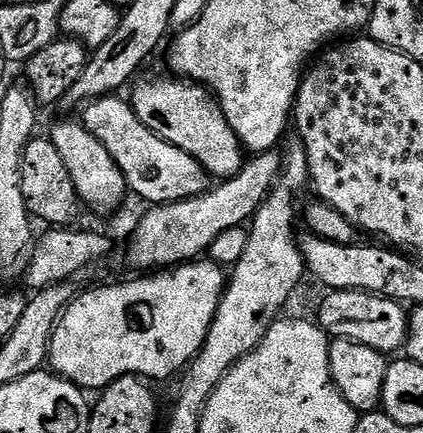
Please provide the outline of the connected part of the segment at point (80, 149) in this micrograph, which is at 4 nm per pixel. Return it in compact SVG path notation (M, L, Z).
M64 120L53 126L50 138L54 146L58 146L58 154L62 157L62 162L66 162L66 170L70 170L70 182L74 182L74 190L80 195L81 205L85 209L93 208L98 215L108 216L123 206L124 199L129 199L128 183L122 170L118 168L118 162L110 158L110 150L106 150L106 146L102 146L102 142L98 142L98 138L94 138L94 134L90 134L90 130L86 130L83 123L71 124L70 121Z

